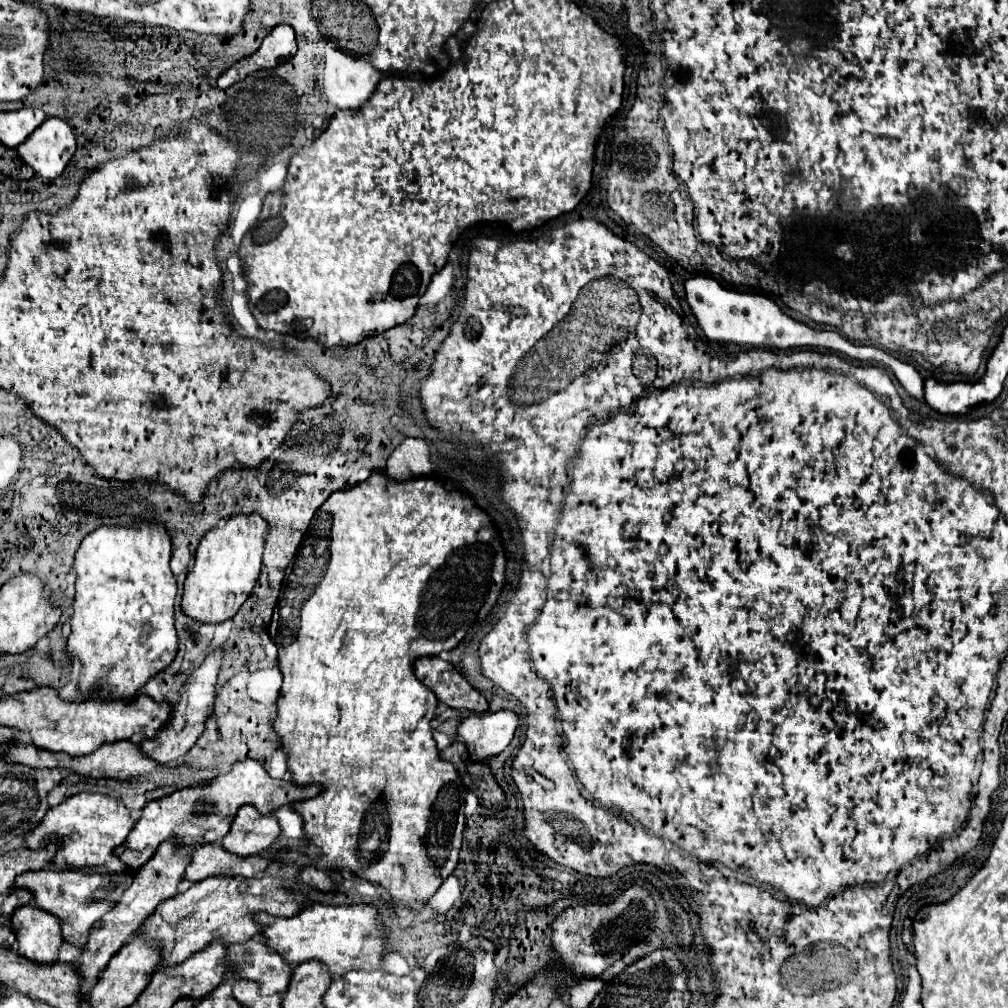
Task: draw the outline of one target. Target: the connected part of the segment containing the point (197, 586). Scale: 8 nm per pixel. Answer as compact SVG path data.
M239 514L221 522L221 528L205 534L197 548L193 570L185 578L185 592L181 602L185 616L203 624L219 624L231 620L237 614L259 578L267 530L267 522L261 516Z

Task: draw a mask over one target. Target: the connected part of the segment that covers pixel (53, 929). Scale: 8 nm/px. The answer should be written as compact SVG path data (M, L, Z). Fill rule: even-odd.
M33 904L17 908L11 918L11 928L17 938L17 954L37 964L55 964L63 944L61 926L55 916L47 916Z

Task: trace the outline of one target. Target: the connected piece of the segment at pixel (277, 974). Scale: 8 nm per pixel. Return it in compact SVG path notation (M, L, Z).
M254 940L229 944L225 962L245 980L259 984L261 994L285 994L291 978L291 966L275 952Z

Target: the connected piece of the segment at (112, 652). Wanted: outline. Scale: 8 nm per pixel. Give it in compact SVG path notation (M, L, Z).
M163 524L133 528L101 526L85 536L75 554L75 600L67 656L81 664L79 692L109 688L111 700L133 700L151 676L163 672L177 654L173 600L175 576L169 568L171 538Z

